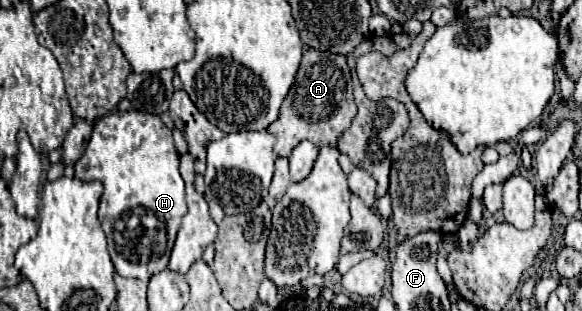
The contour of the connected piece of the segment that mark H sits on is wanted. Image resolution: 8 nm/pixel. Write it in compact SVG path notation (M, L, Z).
M117 110L99 118L93 124L85 154L75 162L75 178L103 184L99 220L115 270L125 278L139 278L143 282L165 270L187 204L185 182L179 174L179 154L173 146L171 130L161 118L137 110Z

